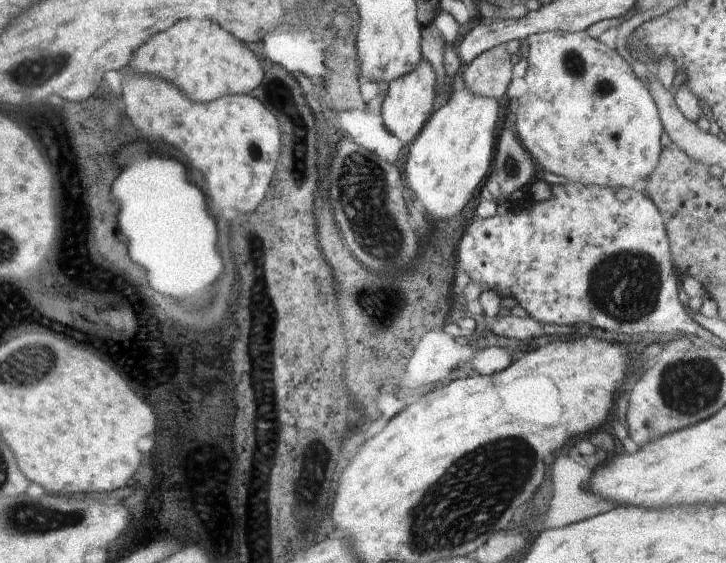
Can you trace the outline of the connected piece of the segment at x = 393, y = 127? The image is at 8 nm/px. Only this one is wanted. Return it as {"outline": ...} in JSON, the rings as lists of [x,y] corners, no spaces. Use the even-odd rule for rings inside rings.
{"outline":[[[424,58],[410,72],[400,75],[400,78],[389,84],[381,107],[381,117],[384,126],[404,145],[410,144],[416,138],[432,114],[435,97],[434,84],[436,84],[434,67]]]}

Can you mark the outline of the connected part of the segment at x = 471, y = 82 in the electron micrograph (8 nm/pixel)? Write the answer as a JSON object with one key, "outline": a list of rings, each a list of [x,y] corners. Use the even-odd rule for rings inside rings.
{"outline":[[[505,44],[481,52],[460,73],[469,91],[498,100],[511,82],[513,64]]]}

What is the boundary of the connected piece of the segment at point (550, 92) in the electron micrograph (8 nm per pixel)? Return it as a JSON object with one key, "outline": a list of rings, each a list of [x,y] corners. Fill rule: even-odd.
{"outline":[[[546,31],[536,33],[529,36],[525,43],[528,43],[529,67],[523,77],[526,80],[528,90],[518,99],[518,108],[516,108],[515,117],[510,120],[511,126],[517,134],[522,146],[530,153],[531,158],[536,160],[536,164],[542,170],[556,174],[556,176],[564,176],[574,183],[582,183],[583,185],[596,185],[601,187],[628,187],[634,186],[638,180],[646,179],[649,174],[658,166],[659,155],[662,151],[662,134],[664,126],[660,120],[660,112],[656,108],[654,100],[652,100],[649,90],[632,71],[630,64],[618,53],[616,49],[612,49],[590,37],[586,31],[575,33],[562,31]]]}

